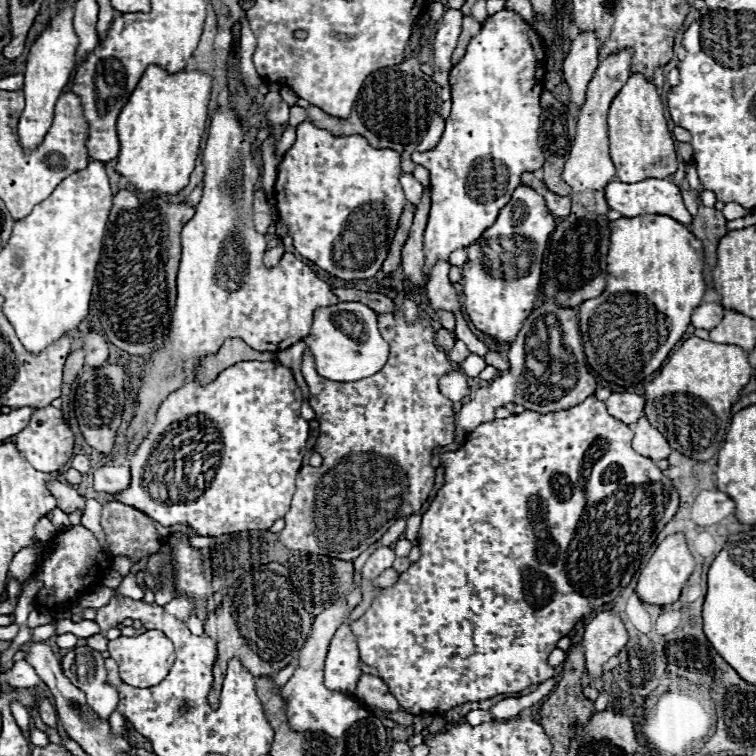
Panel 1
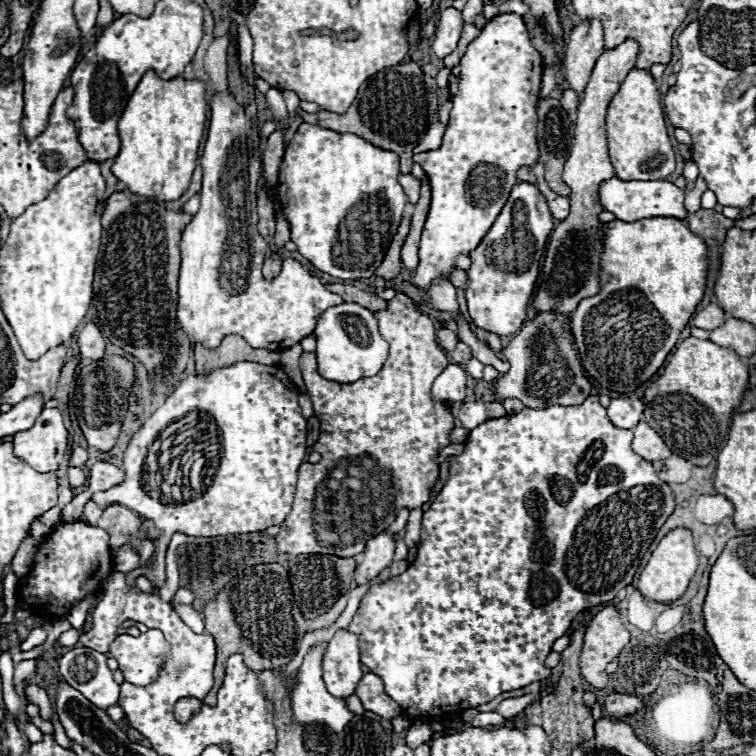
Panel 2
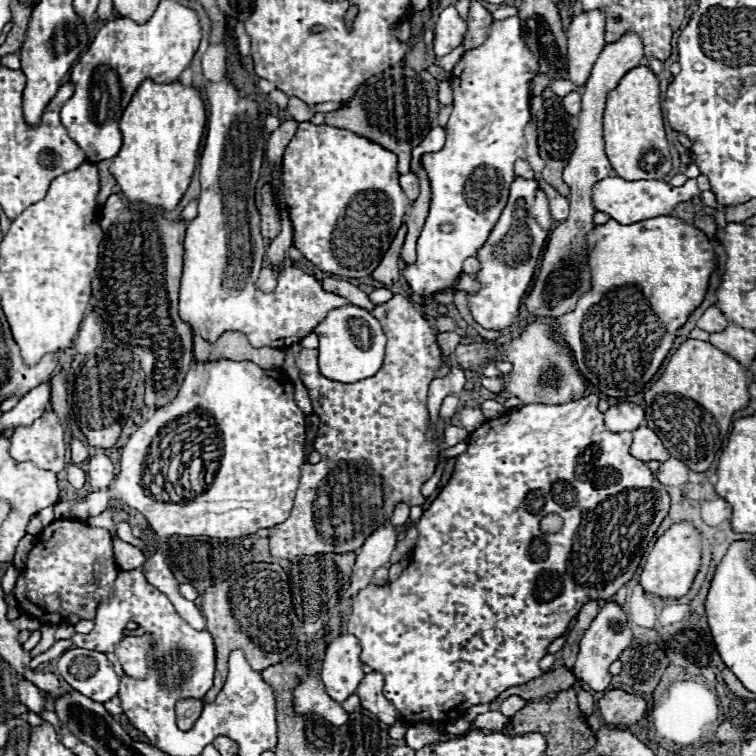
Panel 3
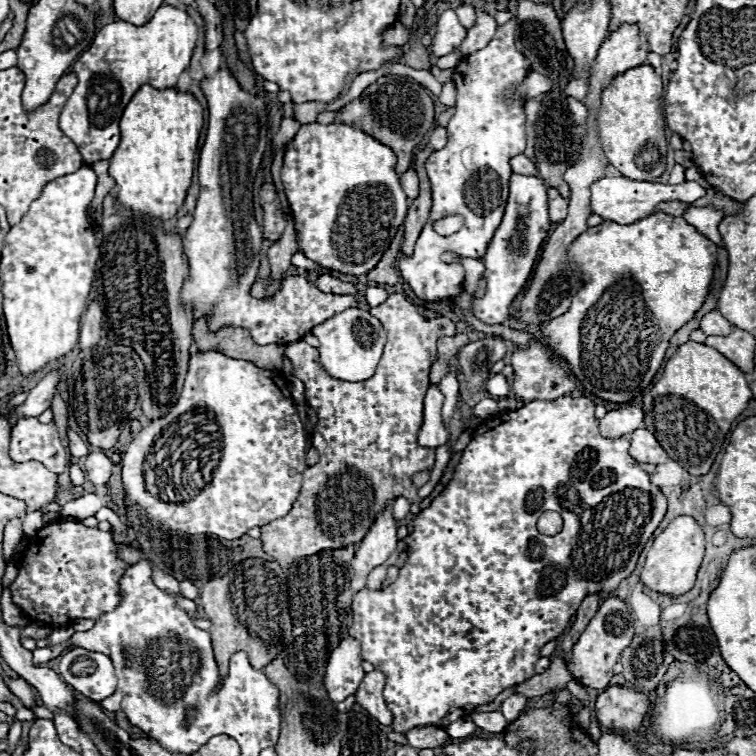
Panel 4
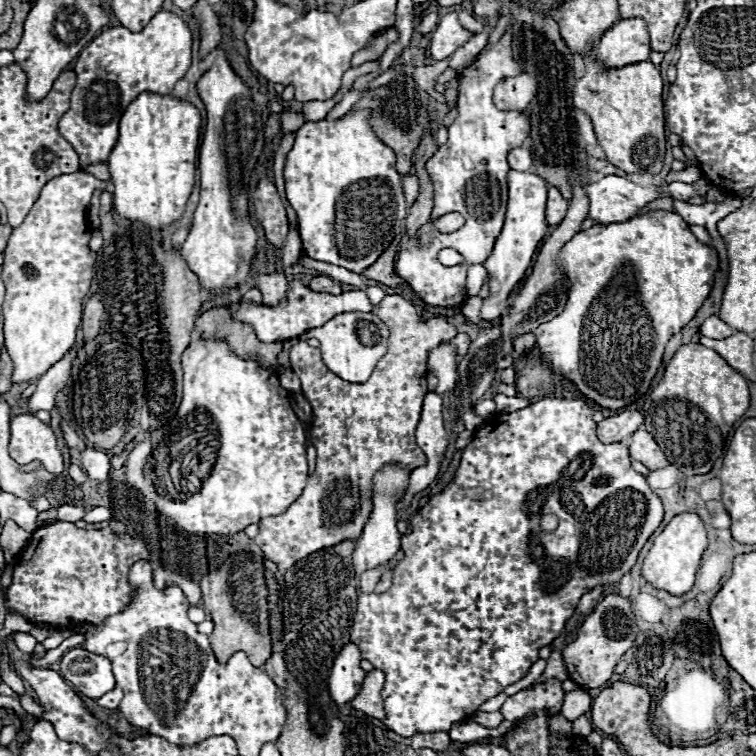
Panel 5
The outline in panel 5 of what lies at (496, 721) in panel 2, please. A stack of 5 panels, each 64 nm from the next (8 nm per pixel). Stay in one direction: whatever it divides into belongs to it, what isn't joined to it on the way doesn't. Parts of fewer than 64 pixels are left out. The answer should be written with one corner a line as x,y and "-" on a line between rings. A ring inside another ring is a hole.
476,712
472,716
474,722
478,722
480,726
486,726
486,728
498,728
504,720
504,716
500,712

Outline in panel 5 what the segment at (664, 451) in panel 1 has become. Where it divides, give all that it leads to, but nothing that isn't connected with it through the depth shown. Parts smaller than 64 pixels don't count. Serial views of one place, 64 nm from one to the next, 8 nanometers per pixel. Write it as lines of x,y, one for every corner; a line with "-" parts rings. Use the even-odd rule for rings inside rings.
638,430
632,434
630,438
630,456
638,462
642,462
644,466
648,466
650,470
656,470
656,468
664,468
668,466
668,460
664,456
664,452
660,452
656,440
652,438
650,432
646,430

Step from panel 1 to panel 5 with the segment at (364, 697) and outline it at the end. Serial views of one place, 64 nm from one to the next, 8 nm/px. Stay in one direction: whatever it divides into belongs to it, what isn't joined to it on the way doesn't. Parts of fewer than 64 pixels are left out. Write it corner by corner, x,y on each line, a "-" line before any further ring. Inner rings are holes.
372,670
366,674
360,692
354,696
352,706
372,718
386,720
384,716
384,700
382,700
382,688
384,688
384,672

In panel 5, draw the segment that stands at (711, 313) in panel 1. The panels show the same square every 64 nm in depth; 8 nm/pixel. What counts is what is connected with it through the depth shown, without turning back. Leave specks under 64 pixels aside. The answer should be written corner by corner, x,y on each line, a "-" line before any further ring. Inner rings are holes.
716,314
706,318
700,326
700,332
708,338
716,338
716,340
722,340
724,336
732,336
734,328
730,328
728,324
724,324
724,320
720,320

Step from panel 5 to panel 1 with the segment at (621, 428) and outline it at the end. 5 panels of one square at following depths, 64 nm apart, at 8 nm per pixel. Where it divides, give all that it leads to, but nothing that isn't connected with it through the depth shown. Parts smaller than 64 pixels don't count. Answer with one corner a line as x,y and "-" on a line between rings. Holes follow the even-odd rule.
632,392
612,394
612,396
606,400
606,406
608,406
608,412
610,412
614,418
618,418
620,422
632,426
632,424
642,416
644,396
632,394

